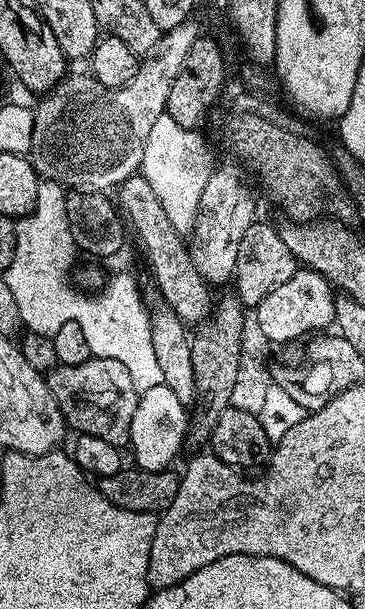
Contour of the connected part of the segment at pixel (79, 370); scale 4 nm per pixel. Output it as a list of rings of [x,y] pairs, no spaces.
[[[92,356],[86,363],[58,364],[46,373],[46,380],[69,430],[97,436],[119,447],[129,444],[131,420],[140,393],[134,387],[134,379],[130,379],[130,371],[118,359]]]

